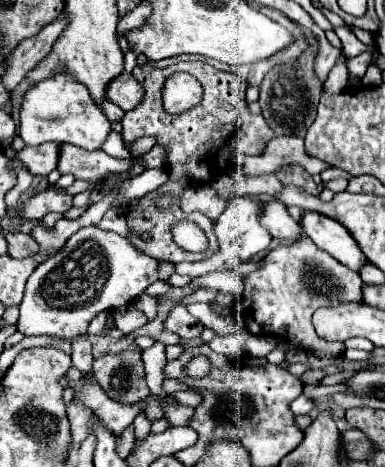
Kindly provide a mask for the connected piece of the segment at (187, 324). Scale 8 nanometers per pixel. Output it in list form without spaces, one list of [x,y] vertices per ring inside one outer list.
[[[176,305],[164,319],[164,331],[176,333],[180,339],[194,339],[200,335],[200,321],[194,319],[184,305]]]

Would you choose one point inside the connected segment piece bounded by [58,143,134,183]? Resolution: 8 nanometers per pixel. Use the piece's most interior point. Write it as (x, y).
(89, 165)

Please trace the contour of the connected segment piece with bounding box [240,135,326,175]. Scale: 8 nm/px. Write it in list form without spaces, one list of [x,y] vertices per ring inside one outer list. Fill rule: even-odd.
[[[284,135],[284,137],[274,137],[260,157],[240,161],[240,171],[244,175],[266,175],[276,171],[282,163],[300,163],[310,175],[318,175],[326,169],[322,161],[310,159],[304,153],[304,143],[300,137]]]

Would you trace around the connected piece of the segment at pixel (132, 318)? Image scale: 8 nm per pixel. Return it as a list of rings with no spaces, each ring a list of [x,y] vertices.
[[[116,309],[114,311],[114,323],[124,335],[128,335],[134,329],[146,325],[146,315],[138,309]]]

